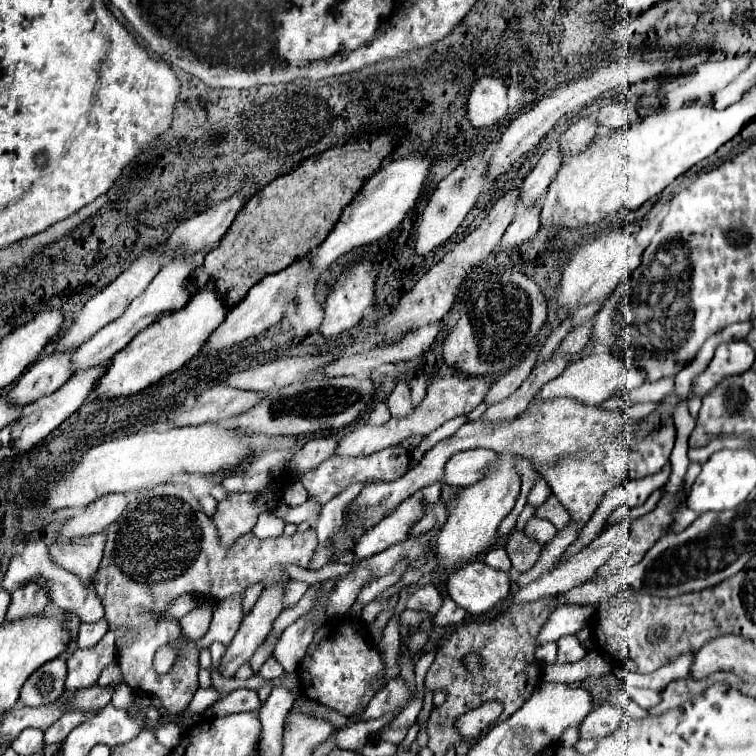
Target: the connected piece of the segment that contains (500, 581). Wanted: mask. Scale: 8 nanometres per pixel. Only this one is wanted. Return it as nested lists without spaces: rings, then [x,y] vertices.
[[[483,562],[463,564],[445,582],[447,596],[473,616],[501,606],[509,596],[509,588],[507,572],[493,570]]]

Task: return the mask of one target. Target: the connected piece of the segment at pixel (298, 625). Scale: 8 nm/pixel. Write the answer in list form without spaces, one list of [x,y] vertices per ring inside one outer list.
[[[301,616],[291,626],[287,626],[279,636],[273,656],[285,670],[297,670],[297,664],[301,662],[309,642],[313,640],[315,634],[313,626],[315,624],[313,620],[309,620],[309,616]]]

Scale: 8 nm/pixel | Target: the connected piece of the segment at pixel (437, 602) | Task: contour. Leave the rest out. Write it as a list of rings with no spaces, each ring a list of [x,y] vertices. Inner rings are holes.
[[[429,584],[425,588],[417,588],[407,600],[409,610],[425,610],[429,614],[437,614],[441,604],[443,604],[443,596],[441,596],[439,588],[433,584]]]

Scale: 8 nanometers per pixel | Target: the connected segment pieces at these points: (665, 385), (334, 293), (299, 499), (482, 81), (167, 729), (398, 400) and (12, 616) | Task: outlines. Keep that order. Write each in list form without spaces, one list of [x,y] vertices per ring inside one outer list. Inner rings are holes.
[[[661,378],[657,382],[645,382],[643,388],[629,392],[629,404],[647,402],[647,400],[661,400],[673,392],[673,378]]]
[[[363,260],[351,268],[347,268],[331,288],[327,300],[325,300],[325,320],[321,324],[321,334],[325,338],[335,338],[345,332],[349,332],[359,320],[363,318],[365,310],[375,302],[375,282],[377,282],[377,272],[373,262]]]
[[[293,482],[293,484],[285,490],[283,500],[285,500],[287,506],[301,506],[301,504],[307,500],[307,492],[305,492],[303,484],[301,484],[301,482]]]
[[[481,76],[469,94],[467,116],[475,128],[487,128],[507,114],[507,86],[499,76]]]
[[[161,724],[157,730],[155,730],[155,738],[159,744],[163,744],[165,748],[175,748],[177,740],[181,740],[183,736],[183,728],[177,726],[177,724]]]
[[[399,378],[391,395],[387,399],[391,416],[407,416],[413,410],[410,395],[411,392],[407,380],[405,378]]]
[[[27,582],[11,594],[11,606],[7,610],[7,620],[17,620],[23,616],[35,616],[49,604],[49,588],[43,582]]]

